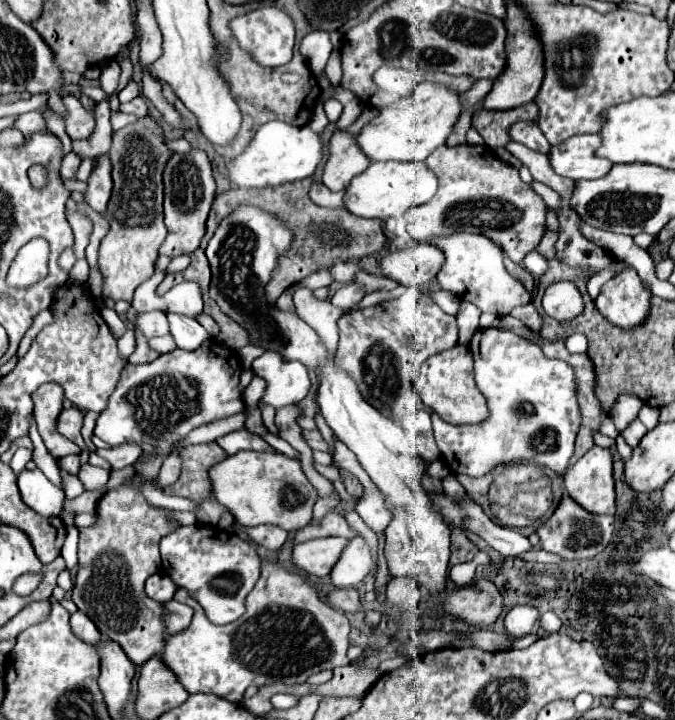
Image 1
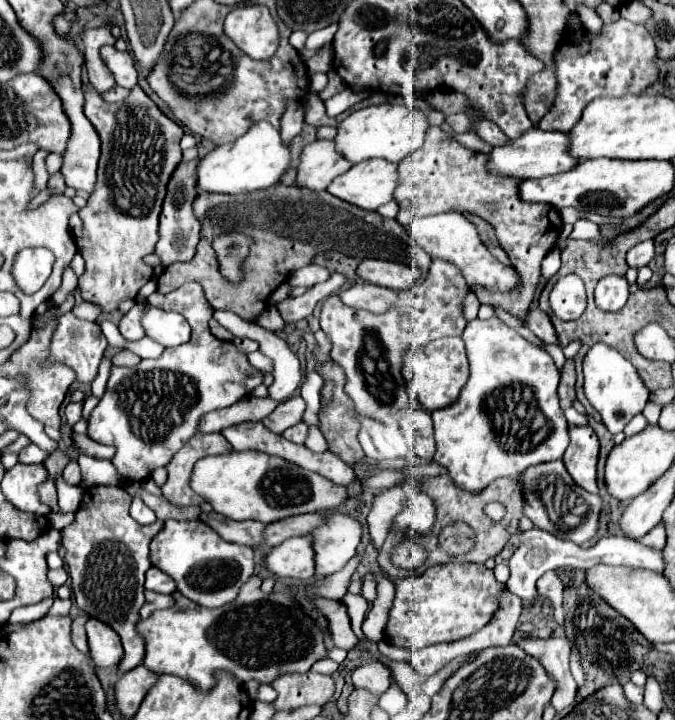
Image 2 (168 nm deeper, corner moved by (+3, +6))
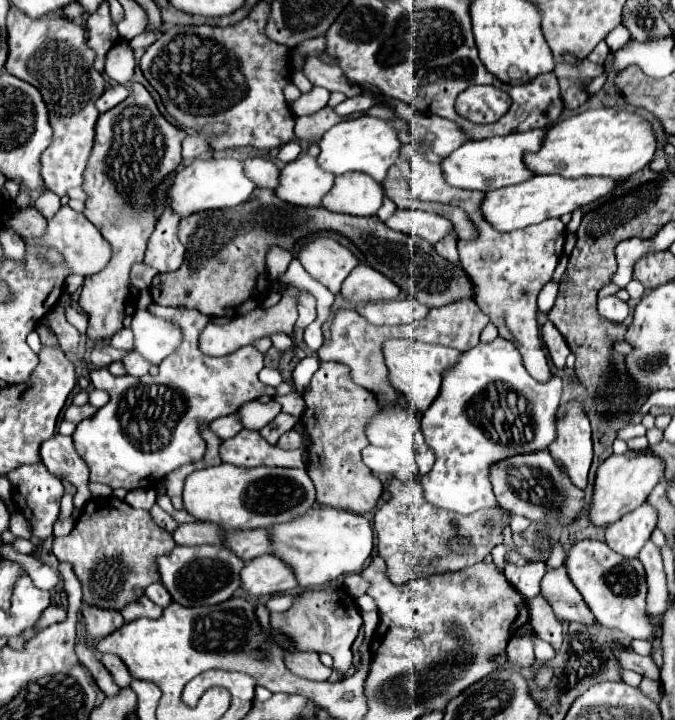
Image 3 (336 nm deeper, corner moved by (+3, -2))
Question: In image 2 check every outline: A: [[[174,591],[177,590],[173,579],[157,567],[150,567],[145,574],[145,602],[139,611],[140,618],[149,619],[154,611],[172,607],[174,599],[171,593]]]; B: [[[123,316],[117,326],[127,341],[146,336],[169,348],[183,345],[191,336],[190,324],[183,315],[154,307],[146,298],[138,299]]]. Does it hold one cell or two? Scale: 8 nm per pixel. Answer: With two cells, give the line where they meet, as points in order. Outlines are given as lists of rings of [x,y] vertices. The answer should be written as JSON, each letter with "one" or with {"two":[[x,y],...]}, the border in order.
{"A":{"two":[[145,590],[149,589],[170,595]]},"B":{"two":[[137,301],[142,307],[140,324],[145,335]]}}

